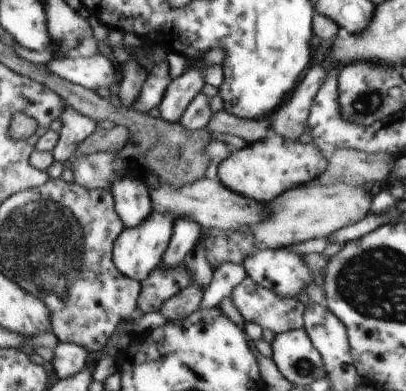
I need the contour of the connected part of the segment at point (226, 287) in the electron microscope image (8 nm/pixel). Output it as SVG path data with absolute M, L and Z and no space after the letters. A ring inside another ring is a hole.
M224 262L213 271L200 308L216 308L226 297L231 297L234 288L249 275L242 264Z

